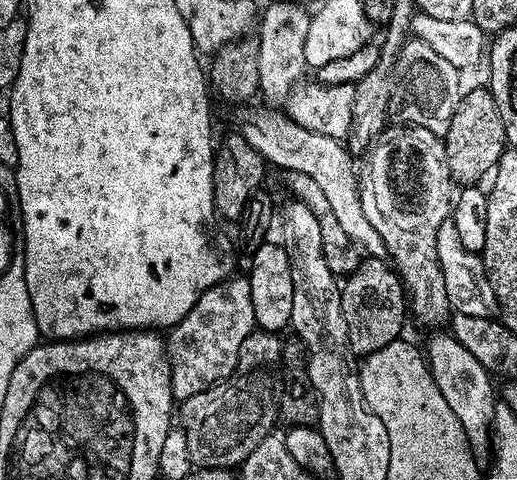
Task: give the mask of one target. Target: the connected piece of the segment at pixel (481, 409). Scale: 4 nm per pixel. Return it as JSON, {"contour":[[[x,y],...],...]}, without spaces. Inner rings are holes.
{"contour":[[[437,330],[433,337],[426,344],[423,344],[423,359],[429,366],[429,373],[439,390],[443,394],[443,402],[451,406],[451,414],[455,414],[457,426],[465,431],[465,437],[469,440],[469,447],[472,448],[474,456],[484,457],[484,452],[488,453],[491,448],[491,429],[493,426],[493,410],[495,399],[493,400],[493,380],[494,377],[479,362],[479,358],[474,358],[469,351],[462,346],[448,331]]]}

